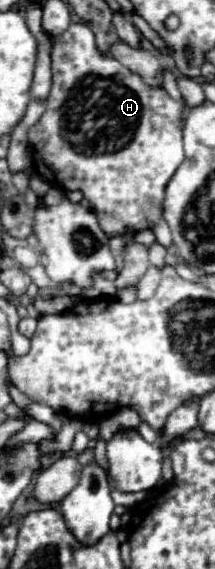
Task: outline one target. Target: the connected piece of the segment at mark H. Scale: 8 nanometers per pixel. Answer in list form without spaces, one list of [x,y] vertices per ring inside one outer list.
[[[83,21],[71,23],[67,27],[67,31],[63,35],[59,35],[59,39],[55,41],[51,59],[53,59],[53,87],[51,87],[51,95],[47,99],[47,111],[43,113],[39,123],[35,123],[35,127],[31,127],[31,131],[29,131],[29,147],[31,147],[31,153],[33,153],[33,163],[35,163],[37,173],[53,187],[59,187],[59,189],[65,189],[65,191],[75,191],[75,189],[83,191],[83,195],[85,195],[85,199],[89,199],[89,203],[93,207],[93,213],[97,215],[103,231],[107,231],[109,237],[115,235],[115,233],[125,233],[125,231],[153,229],[155,223],[161,219],[161,213],[163,213],[165,187],[171,181],[171,177],[175,175],[175,171],[179,169],[179,165],[185,161],[183,133],[181,133],[181,127],[183,127],[183,107],[177,101],[173,101],[163,87],[147,85],[141,75],[131,73],[125,65],[121,65],[113,57],[101,53],[99,47],[97,47],[97,41],[95,41],[95,33]]]

